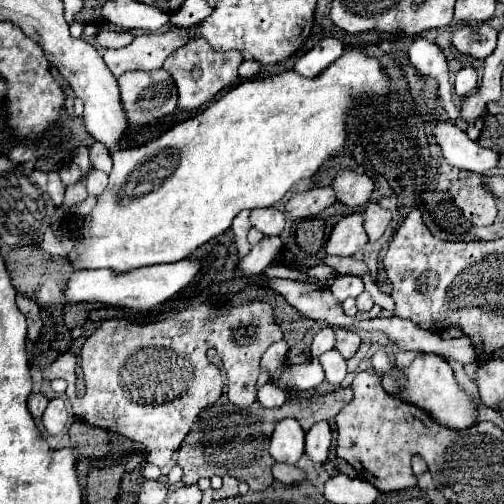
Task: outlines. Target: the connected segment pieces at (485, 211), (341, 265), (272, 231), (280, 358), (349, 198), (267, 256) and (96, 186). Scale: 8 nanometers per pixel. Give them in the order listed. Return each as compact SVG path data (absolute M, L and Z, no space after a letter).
M465 172L449 182L447 192L473 226L491 226L497 216L495 200L489 192L477 194L477 188L483 188L483 174Z
M325 256L323 258L325 264L329 264L331 268L335 268L341 274L351 274L351 276L361 276L363 272L367 272L367 264L355 258L343 258L343 256Z
M255 208L251 210L251 224L265 236L281 236L285 228L285 214L277 208Z
M285 340L271 344L261 356L261 364L259 364L261 370L271 376L285 362L285 354L287 354L287 342Z
M353 170L339 172L331 184L335 188L337 200L345 206L365 210L373 192L373 180L365 174L357 174Z
M265 238L259 244L251 246L249 254L239 262L239 268L245 276L257 276L261 274L269 262L275 258L275 248L281 248L281 238Z
M91 170L89 176L85 178L85 186L87 186L87 192L89 196L99 196L108 184L108 175L101 170Z

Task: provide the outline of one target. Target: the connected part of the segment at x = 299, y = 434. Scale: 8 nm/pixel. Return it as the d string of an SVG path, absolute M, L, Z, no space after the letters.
M285 418L277 424L271 436L269 452L277 462L297 464L305 452L305 432L295 418Z

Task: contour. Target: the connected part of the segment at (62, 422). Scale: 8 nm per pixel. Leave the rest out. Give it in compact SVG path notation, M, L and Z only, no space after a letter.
M53 398L49 402L45 414L43 414L43 426L45 426L45 430L51 436L55 436L55 434L59 434L67 426L69 420L71 420L71 414L67 412L65 400L63 398Z

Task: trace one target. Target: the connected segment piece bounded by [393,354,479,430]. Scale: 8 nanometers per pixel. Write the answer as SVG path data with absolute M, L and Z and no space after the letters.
M417 354L415 360L407 368L401 368L401 372L403 372L405 382L397 388L397 392L393 396L425 410L439 424L443 424L445 428L451 428L451 430L467 430L477 422L479 404L475 402L475 398L471 394L467 394L465 390L459 388L457 380L453 376L453 368L441 356Z

